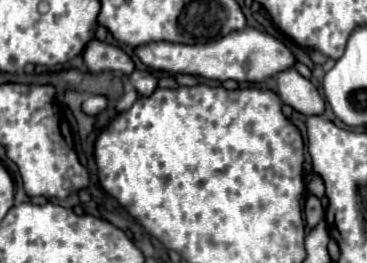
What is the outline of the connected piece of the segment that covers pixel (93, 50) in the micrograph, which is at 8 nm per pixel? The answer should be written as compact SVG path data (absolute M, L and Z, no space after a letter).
M90 41L86 51L82 53L88 69L92 73L100 73L100 71L122 71L126 75L130 75L136 65L130 59L128 53L124 53L122 49L102 43L102 41Z

